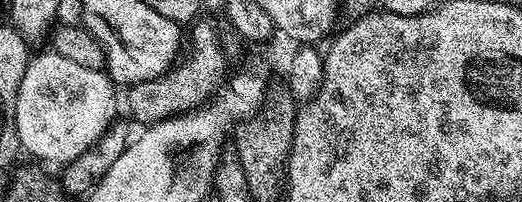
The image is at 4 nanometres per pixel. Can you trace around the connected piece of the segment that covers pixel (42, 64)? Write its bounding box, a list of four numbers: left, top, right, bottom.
[16,50,120,164]

